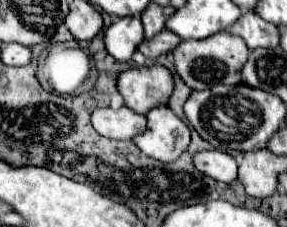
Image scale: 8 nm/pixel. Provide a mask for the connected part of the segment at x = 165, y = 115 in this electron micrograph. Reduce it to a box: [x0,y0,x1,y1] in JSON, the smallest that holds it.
[136,106,190,162]

